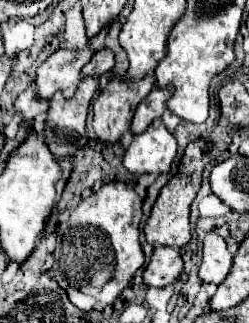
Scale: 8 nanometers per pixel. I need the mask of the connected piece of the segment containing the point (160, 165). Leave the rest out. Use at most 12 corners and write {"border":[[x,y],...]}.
{"border":[[162,119],[134,135],[124,155],[130,173],[166,173],[176,139]]}

